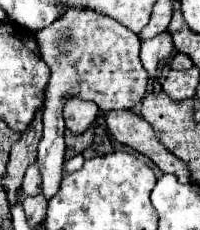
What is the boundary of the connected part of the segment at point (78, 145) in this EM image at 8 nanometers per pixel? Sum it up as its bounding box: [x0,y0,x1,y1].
[65,124,95,160]

